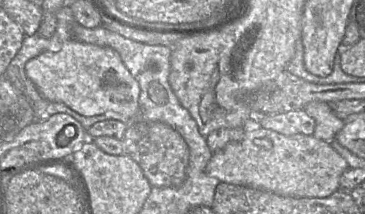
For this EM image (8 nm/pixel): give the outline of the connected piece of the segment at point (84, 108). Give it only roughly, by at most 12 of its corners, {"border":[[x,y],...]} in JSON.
{"border":[[75,39],[25,64],[43,98],[138,118],[111,47]]}

